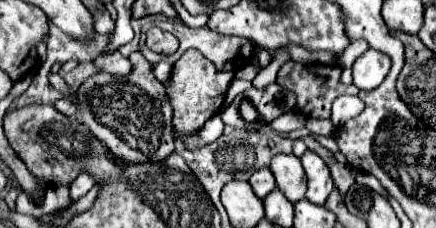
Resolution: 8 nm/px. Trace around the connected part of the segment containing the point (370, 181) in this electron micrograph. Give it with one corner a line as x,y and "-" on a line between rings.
359,172
359,174
357,174
357,182
359,182
359,184
365,184
365,186
369,186
369,188
373,188
373,190
375,190
377,194
381,194
383,198
389,198
387,188
383,188
381,182
379,182
373,174
369,174
369,172

